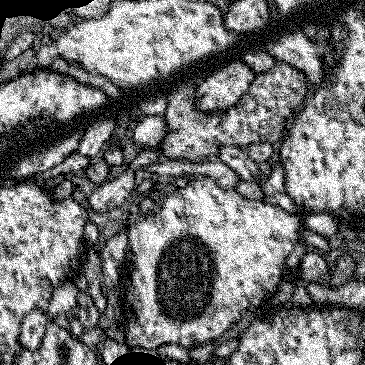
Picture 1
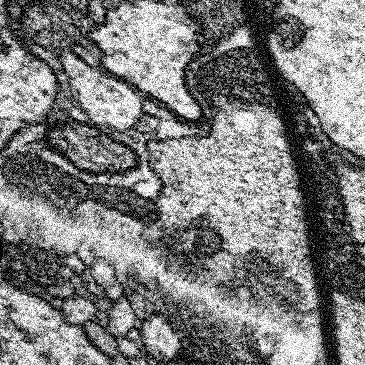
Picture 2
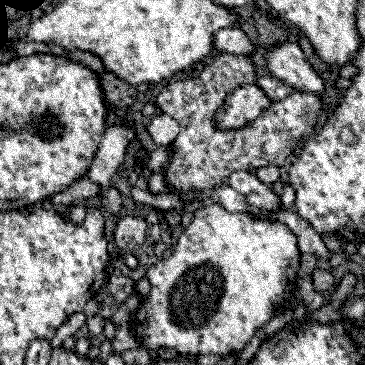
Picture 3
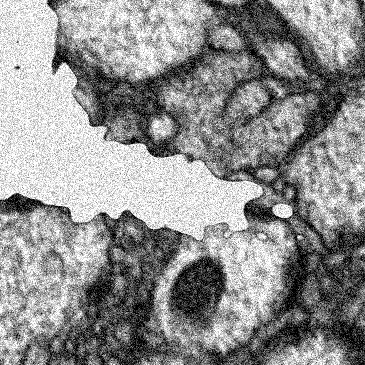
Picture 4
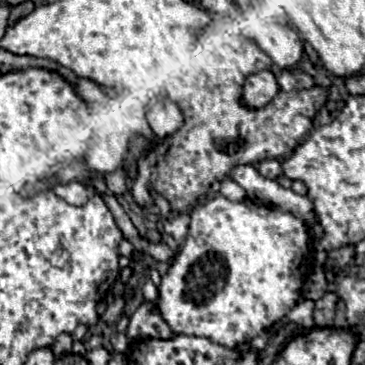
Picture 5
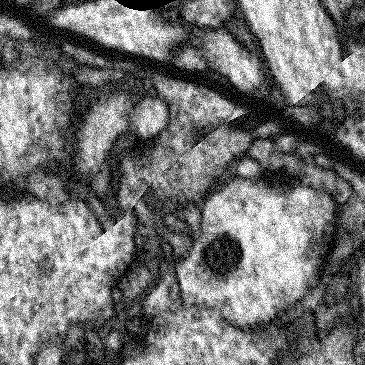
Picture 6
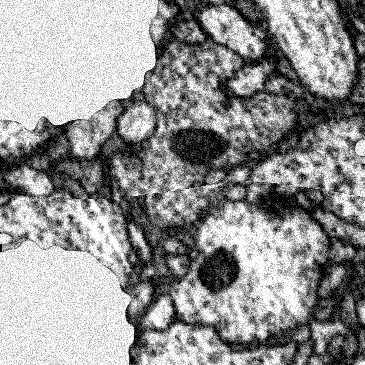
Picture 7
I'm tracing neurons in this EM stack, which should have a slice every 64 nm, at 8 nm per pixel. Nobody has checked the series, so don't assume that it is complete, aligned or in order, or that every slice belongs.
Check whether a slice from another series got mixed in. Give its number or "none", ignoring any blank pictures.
2

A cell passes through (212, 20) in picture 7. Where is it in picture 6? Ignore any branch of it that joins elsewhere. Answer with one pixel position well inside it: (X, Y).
(225, 56)

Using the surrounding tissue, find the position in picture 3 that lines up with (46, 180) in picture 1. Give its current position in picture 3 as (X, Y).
(58, 210)

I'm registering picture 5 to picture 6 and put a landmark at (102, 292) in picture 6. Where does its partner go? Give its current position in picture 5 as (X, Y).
(88, 307)

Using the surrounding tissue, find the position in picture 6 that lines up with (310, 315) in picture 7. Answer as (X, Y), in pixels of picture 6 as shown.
(313, 296)

